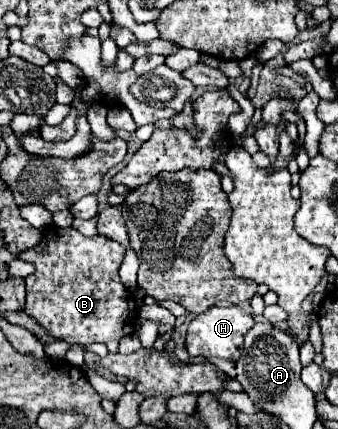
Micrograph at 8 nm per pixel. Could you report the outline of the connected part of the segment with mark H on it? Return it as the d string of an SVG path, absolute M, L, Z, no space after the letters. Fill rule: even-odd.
M230 305L230 307L210 307L208 311L204 311L202 315L198 315L196 319L190 321L188 335L186 335L186 349L192 357L214 355L214 357L236 361L242 353L244 335L252 329L252 325L254 325L254 317L248 309L240 309L240 307L234 307L234 305Z

